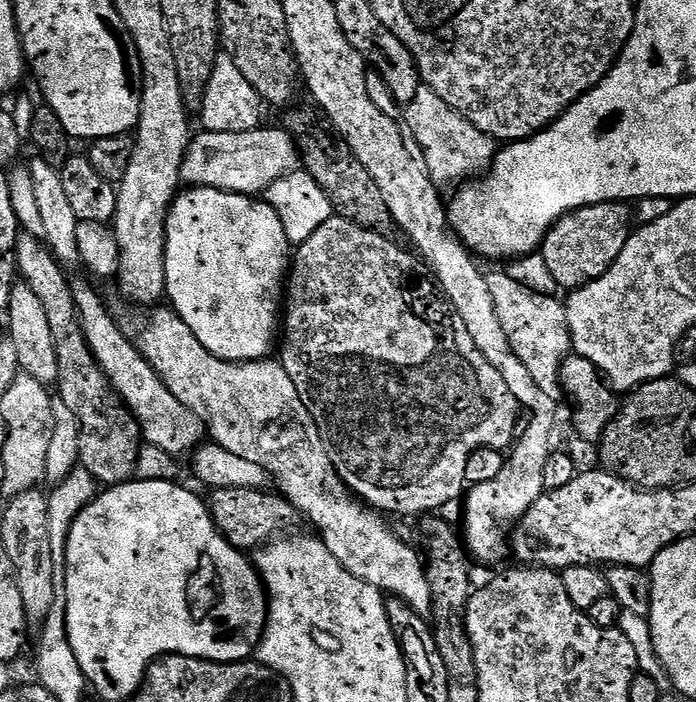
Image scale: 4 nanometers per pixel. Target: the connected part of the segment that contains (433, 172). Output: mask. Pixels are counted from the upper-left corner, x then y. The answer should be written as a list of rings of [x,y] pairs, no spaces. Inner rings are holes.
[[[428,92],[426,98],[428,101],[425,104],[413,102],[407,105],[406,112],[409,112],[409,116],[406,128],[411,139],[415,140],[416,145],[424,152],[432,181],[437,186],[452,183],[455,185],[477,174],[487,173],[492,167],[492,161],[496,159],[497,141],[478,130],[478,126],[471,124],[465,116],[458,114],[446,102],[442,102],[438,94]]]

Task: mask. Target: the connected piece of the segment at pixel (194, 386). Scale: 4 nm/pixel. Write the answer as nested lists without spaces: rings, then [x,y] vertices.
[[[156,306],[149,312],[152,313],[138,339],[139,350],[148,359],[152,369],[160,375],[160,381],[170,390],[170,394],[174,394],[174,398],[178,398],[186,410],[192,410],[198,418],[202,418],[211,443],[230,450],[230,454],[235,454],[237,458],[246,458],[246,462],[262,466],[262,470],[266,470],[274,484],[277,484],[275,487],[279,495],[294,505],[303,519],[305,516],[317,528],[315,531],[319,539],[323,540],[326,550],[330,550],[330,554],[334,554],[334,558],[338,558],[338,562],[346,566],[354,578],[370,582],[370,586],[379,588],[389,597],[404,600],[418,615],[431,617],[432,596],[421,553],[416,553],[406,541],[399,540],[369,505],[349,492],[332,464],[324,435],[318,430],[314,418],[310,418],[306,406],[302,406],[302,398],[298,398],[298,390],[294,382],[290,382],[290,374],[286,374],[279,359],[243,362],[223,360],[210,354],[210,350],[206,350],[206,346],[194,338],[190,326],[186,326],[186,322],[182,322],[180,315],[173,312],[171,307]]]

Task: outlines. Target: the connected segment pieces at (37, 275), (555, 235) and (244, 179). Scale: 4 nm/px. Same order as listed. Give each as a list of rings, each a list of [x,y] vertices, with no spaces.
[[[20,235],[16,243],[16,267],[19,279],[38,294],[46,309],[57,354],[58,372],[54,384],[56,388],[60,387],[59,400],[70,406],[70,414],[74,414],[80,427],[80,464],[94,474],[101,486],[128,483],[137,475],[136,463],[142,449],[140,427],[110,386],[86,342],[69,277],[64,277],[61,263],[38,236]]]
[[[624,202],[591,204],[566,213],[553,224],[542,245],[542,255],[550,274],[554,274],[554,282],[561,289],[575,290],[602,278],[622,254],[622,246],[626,246],[633,228],[633,209]]]
[[[259,126],[240,133],[198,131],[188,142],[180,179],[188,188],[217,188],[243,196],[259,197],[278,178],[301,171],[302,153],[287,128]]]

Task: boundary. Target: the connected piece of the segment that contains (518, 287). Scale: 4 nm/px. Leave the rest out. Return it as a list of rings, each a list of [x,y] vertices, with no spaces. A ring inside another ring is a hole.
[[[489,271],[487,277],[494,308],[498,310],[499,325],[510,338],[515,356],[520,359],[522,366],[526,366],[530,378],[534,378],[534,386],[538,386],[542,394],[559,397],[562,392],[559,370],[563,360],[573,351],[565,305],[561,301],[559,304],[556,296],[534,294],[534,290],[526,290],[526,286],[522,286],[522,282],[514,282],[507,271]]]

